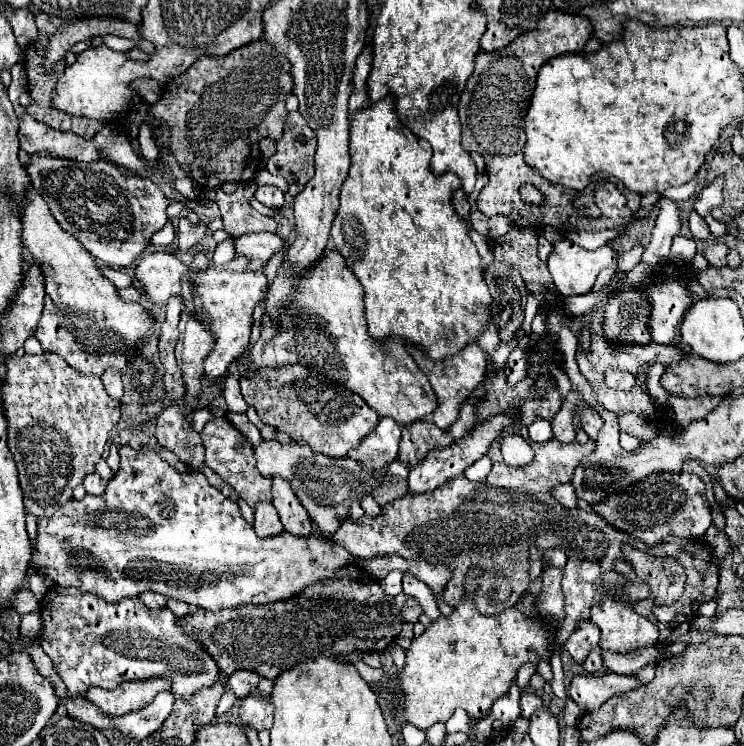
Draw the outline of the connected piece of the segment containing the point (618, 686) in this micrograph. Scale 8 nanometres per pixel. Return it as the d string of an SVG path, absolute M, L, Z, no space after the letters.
M591 674L591 676L575 676L569 686L569 696L579 704L581 712L589 712L599 708L611 696L621 692L629 692L641 686L637 676L619 676L619 674Z

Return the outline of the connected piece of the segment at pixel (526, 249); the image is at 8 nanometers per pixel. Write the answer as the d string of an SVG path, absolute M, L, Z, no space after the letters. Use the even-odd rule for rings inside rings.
M515 228L515 230L511 230L509 234L501 236L501 238L493 244L493 256L495 256L495 260L499 260L499 262L509 262L509 264L517 266L517 270L521 272L521 276L523 276L527 288L531 290L531 294L533 294L533 296L537 298L537 302L539 302L539 312L541 312L541 308L543 308L545 324L547 324L547 318L549 318L549 314L553 312L553 308L557 308L557 310L563 308L563 298L559 296L559 292L557 292L553 280L551 280L551 276L549 276L547 266L543 266L543 262L541 262L539 256L537 256L537 234L535 234L533 230L529 230L529 228Z

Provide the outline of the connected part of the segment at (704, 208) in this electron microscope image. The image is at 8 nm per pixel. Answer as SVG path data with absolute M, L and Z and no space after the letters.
M723 178L715 180L713 184L709 184L707 188L703 188L703 190L699 192L697 200L693 202L693 210L695 210L699 216L703 216L703 218L711 216L711 210L717 208L719 204L723 204L723 194L721 194L721 190L723 190Z

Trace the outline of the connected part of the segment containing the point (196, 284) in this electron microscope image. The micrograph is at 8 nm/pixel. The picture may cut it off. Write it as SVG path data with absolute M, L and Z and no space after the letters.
M157 250L151 254L143 254L139 264L135 266L135 280L139 280L141 290L153 304L165 306L171 296L179 296L185 310L189 310L199 322L203 322L213 332L215 344L209 356L205 358L205 378L209 382L223 378L227 374L229 364L245 352L251 336L253 310L259 304L267 284L263 270L243 272L243 268L239 268L241 262L245 264L245 258L235 258L233 262L223 266L211 266L211 272L193 270L185 266L175 254Z

